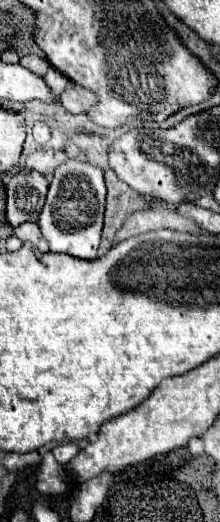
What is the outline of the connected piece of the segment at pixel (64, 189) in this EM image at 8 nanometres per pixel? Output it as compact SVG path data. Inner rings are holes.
M68 160L60 164L50 182L48 198L38 220L44 238L50 242L50 252L64 252L76 258L94 260L100 246L104 204L106 188L100 168L78 160Z

